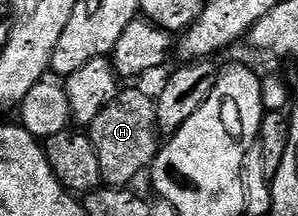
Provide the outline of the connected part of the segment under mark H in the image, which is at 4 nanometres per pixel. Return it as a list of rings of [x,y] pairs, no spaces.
[[[135,86],[124,87],[93,118],[89,135],[93,150],[97,150],[97,162],[101,164],[102,183],[109,188],[127,188],[139,175],[146,173],[155,162],[161,147],[161,133],[155,122],[156,101]]]

